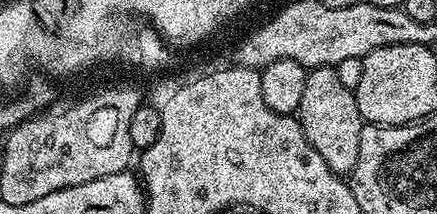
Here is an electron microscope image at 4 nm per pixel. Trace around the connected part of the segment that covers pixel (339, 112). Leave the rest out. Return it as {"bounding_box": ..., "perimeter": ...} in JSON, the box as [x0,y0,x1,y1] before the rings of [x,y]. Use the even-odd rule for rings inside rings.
{"bounding_box":[297,67,365,175],"perimeter":[[[315,67],[309,71],[297,118],[308,143],[328,167],[340,175],[350,174],[358,160],[360,134],[365,122],[359,113],[356,92],[342,85],[336,68]]]}

